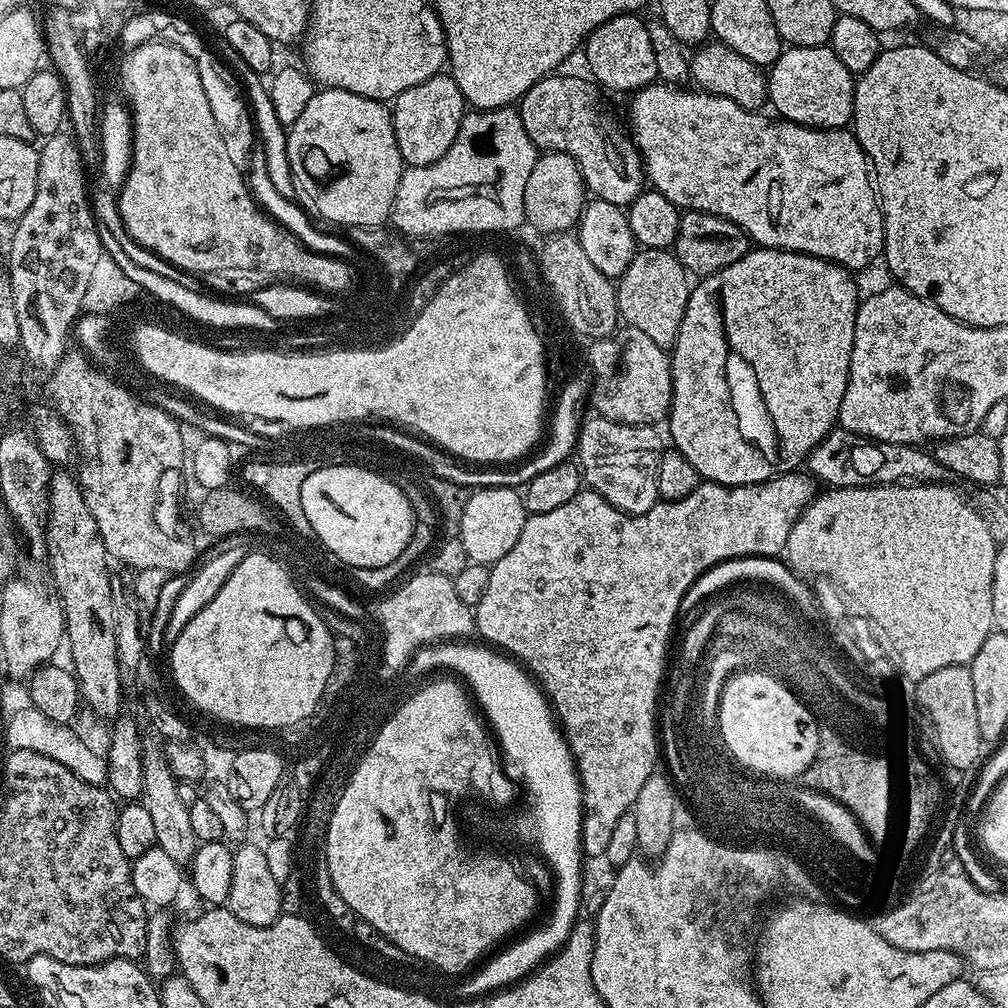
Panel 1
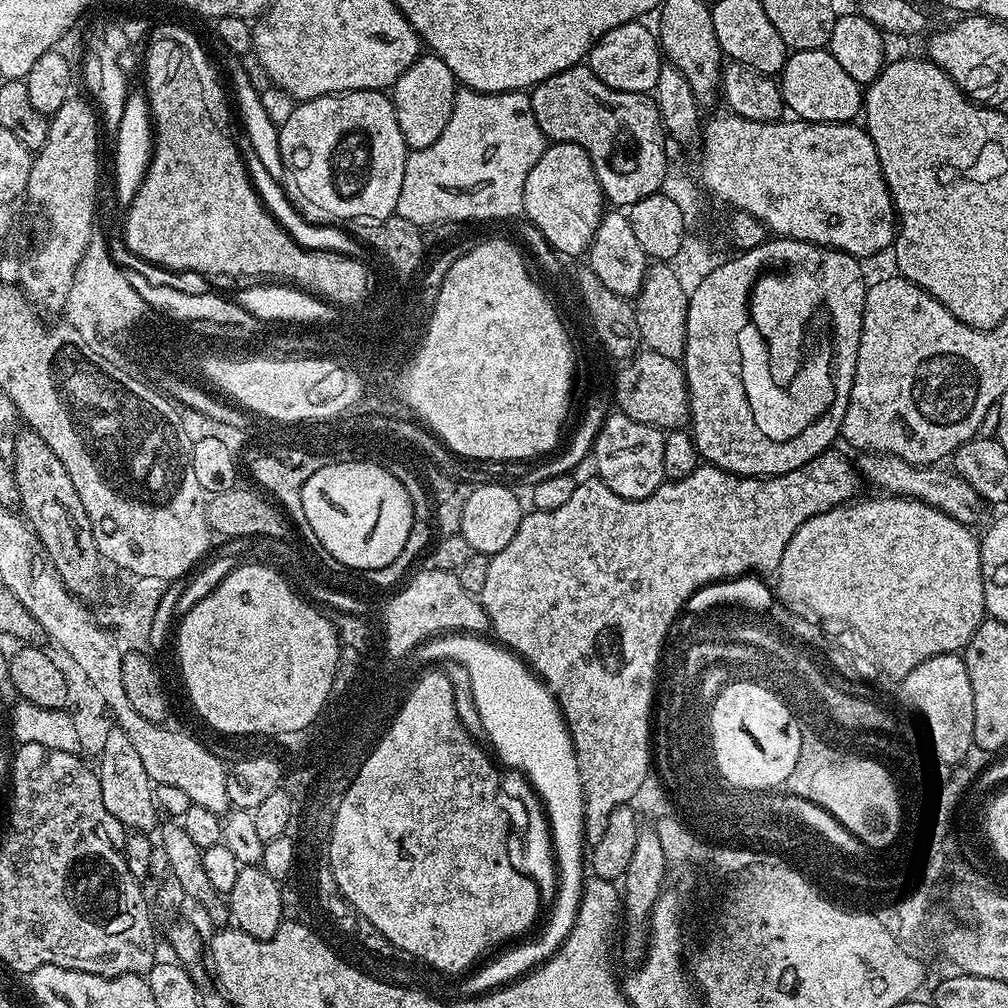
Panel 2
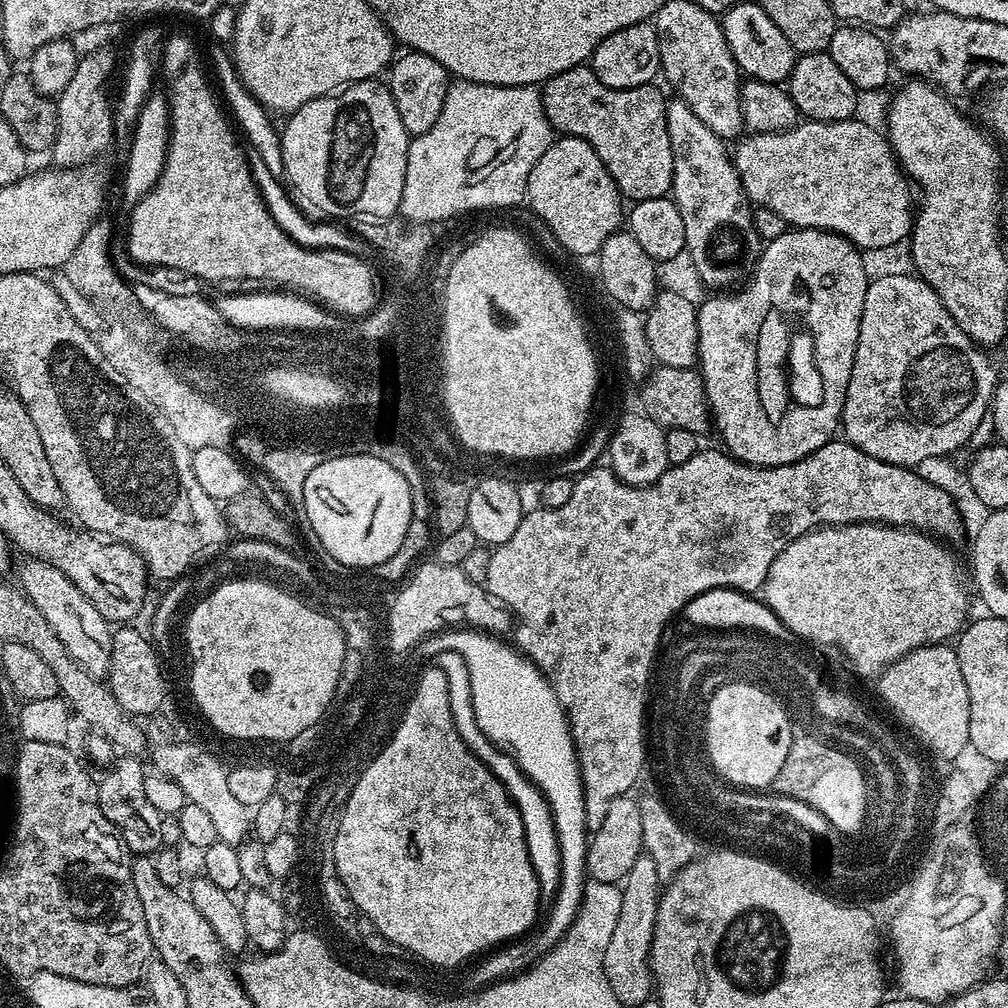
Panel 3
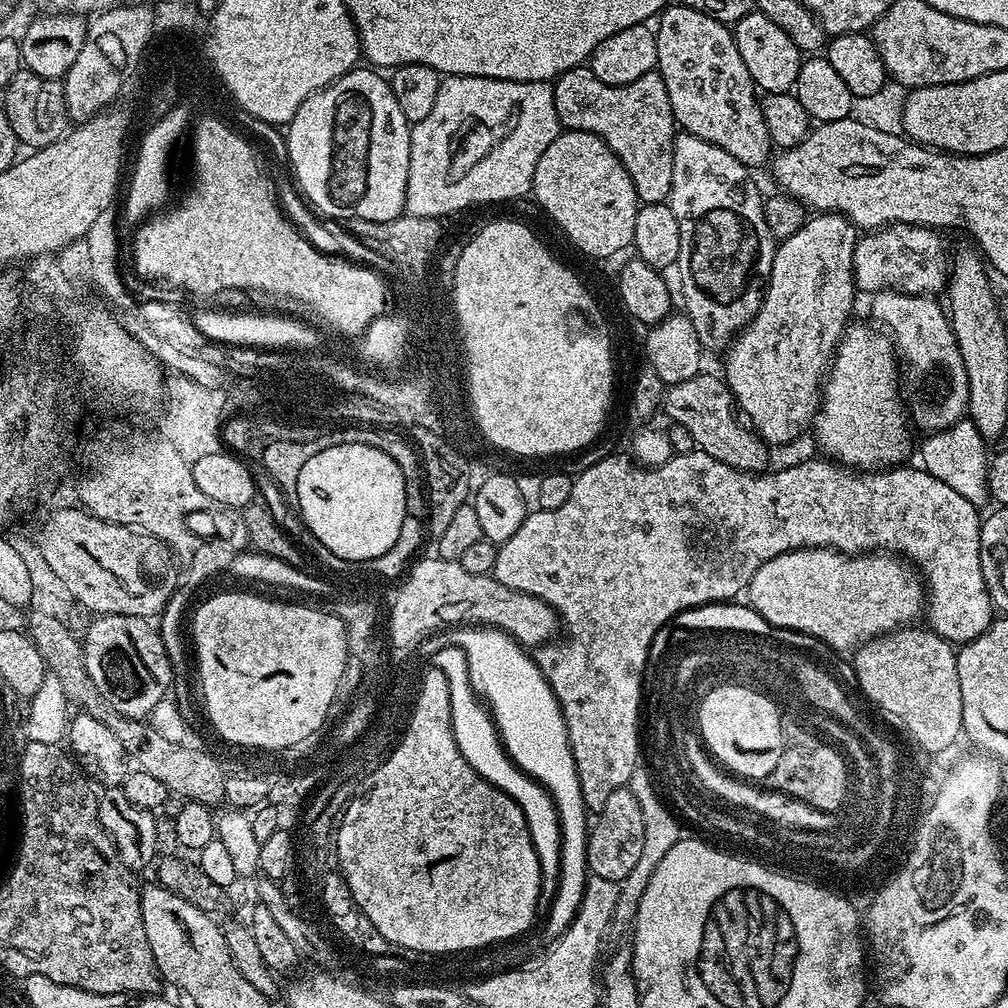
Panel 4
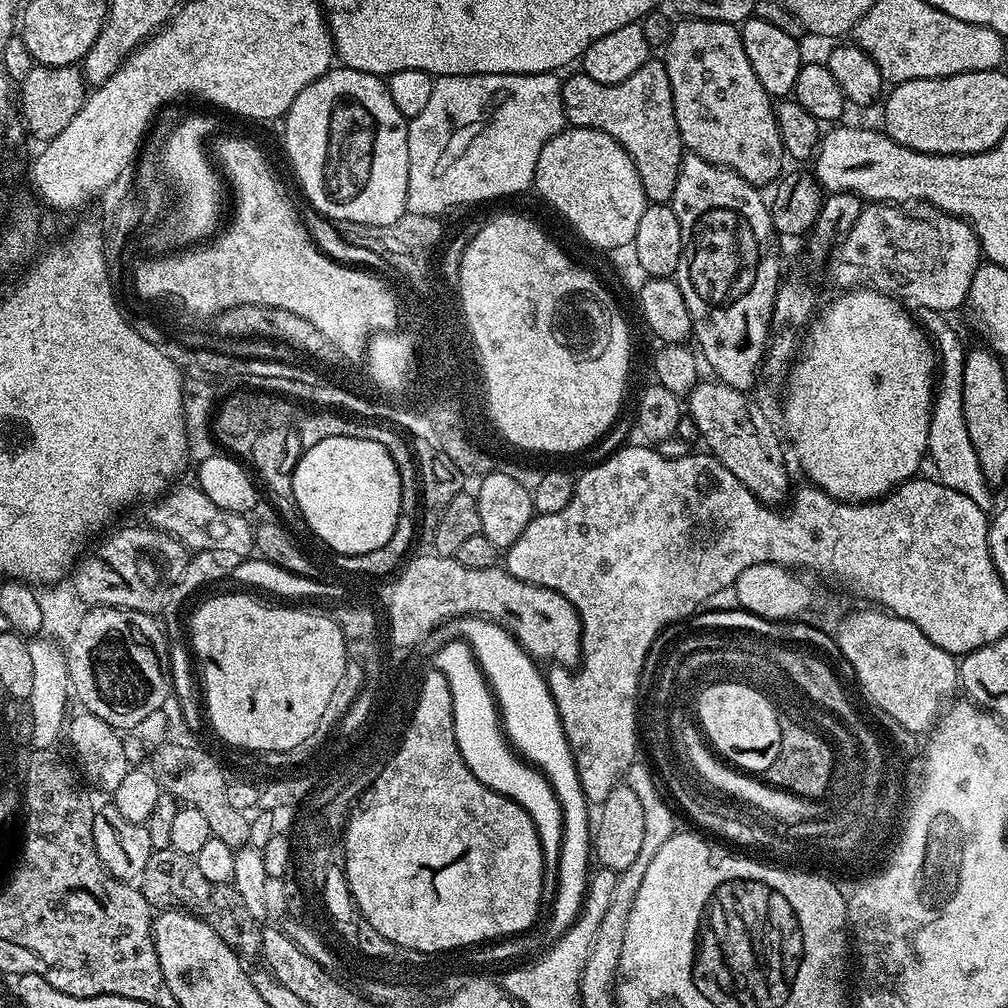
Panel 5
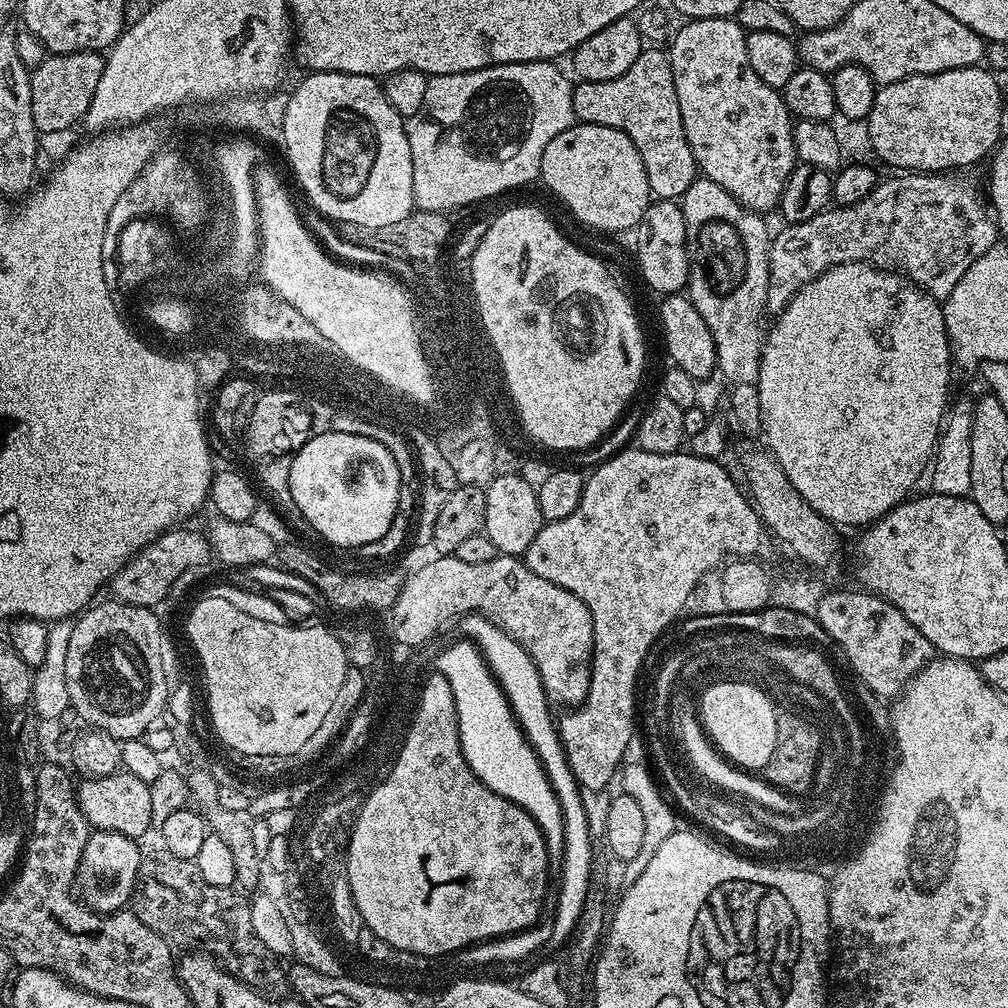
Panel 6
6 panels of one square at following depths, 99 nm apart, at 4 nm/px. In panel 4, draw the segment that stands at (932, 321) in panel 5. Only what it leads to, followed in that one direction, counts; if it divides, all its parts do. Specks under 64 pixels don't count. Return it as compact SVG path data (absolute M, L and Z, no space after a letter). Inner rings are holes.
M970 418L960 420L940 432L924 438L922 446L922 466L932 477L938 478L946 486L951 486L977 508L983 508L991 501L988 484L990 454L986 452L987 441Z

